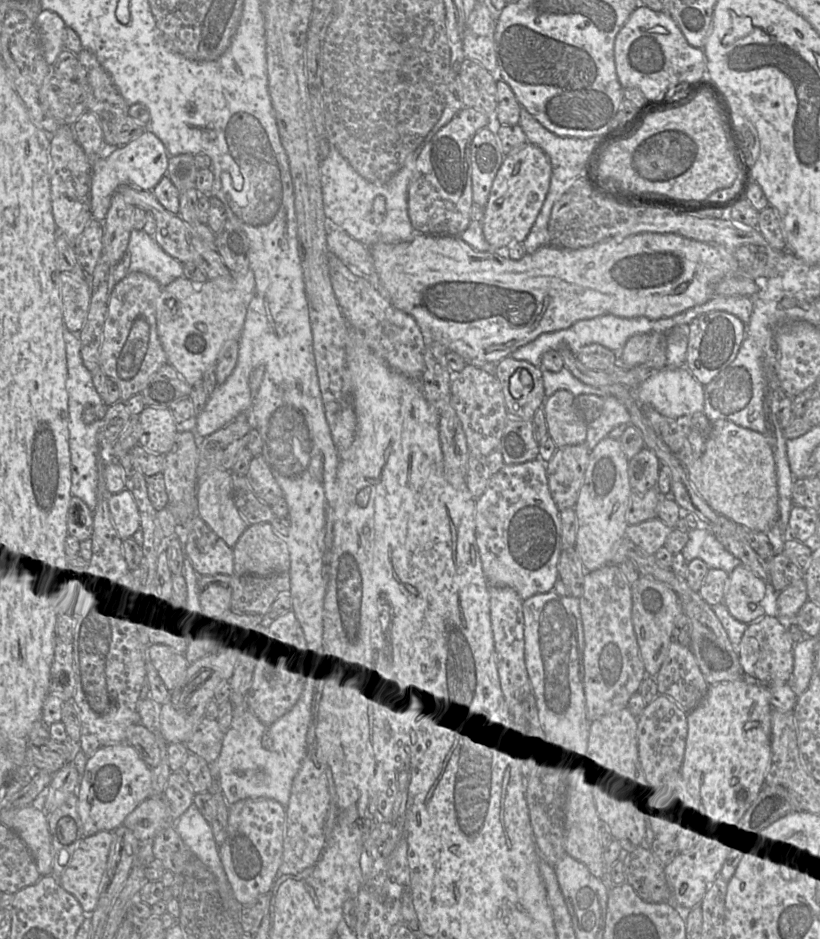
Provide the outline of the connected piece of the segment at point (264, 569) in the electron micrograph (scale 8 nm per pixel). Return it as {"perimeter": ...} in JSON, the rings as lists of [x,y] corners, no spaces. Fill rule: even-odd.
{"perimeter":[[[270,523],[253,524],[240,536],[233,547],[234,575],[269,576],[290,570],[290,555],[286,540],[280,537]]]}

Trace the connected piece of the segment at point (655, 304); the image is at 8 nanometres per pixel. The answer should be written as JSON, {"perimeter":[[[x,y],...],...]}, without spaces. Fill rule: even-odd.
{"perimeter":[[[644,232],[644,233],[639,233],[635,235],[630,235],[624,238],[611,238],[611,239],[605,239],[599,243],[596,243],[592,246],[588,247],[583,247],[579,249],[568,249],[568,248],[558,248],[554,247],[551,245],[545,245],[537,249],[535,252],[528,254],[526,253],[523,258],[519,260],[513,260],[509,258],[505,253],[497,253],[495,251],[476,251],[474,250],[470,245],[468,245],[466,242],[461,240],[460,237],[452,237],[452,236],[437,236],[437,235],[428,235],[428,234],[420,234],[420,233],[415,233],[414,236],[403,242],[399,243],[394,243],[394,244],[388,244],[388,243],[376,243],[373,246],[370,247],[370,253],[373,257],[375,269],[378,275],[378,291],[379,293],[387,298],[389,302],[397,309],[405,312],[406,314],[412,316],[417,325],[419,326],[421,333],[424,338],[424,343],[425,346],[428,346],[431,343],[439,343],[441,344],[447,351],[449,352],[454,352],[461,356],[467,365],[484,365],[484,363],[498,363],[499,361],[503,360],[506,357],[510,357],[510,355],[516,351],[518,348],[530,343],[531,341],[535,340],[538,336],[540,336],[542,333],[547,333],[547,332],[554,332],[562,329],[567,329],[576,322],[580,320],[586,320],[586,319],[592,319],[604,314],[612,314],[618,317],[622,318],[634,318],[634,317],[646,317],[649,319],[661,319],[661,318],[668,318],[675,316],[683,311],[686,311],[692,307],[695,307],[697,305],[701,305],[715,297],[714,295],[714,285],[721,280],[722,278],[728,276],[728,275],[733,275],[733,274],[738,274],[740,273],[739,271],[739,266],[736,261],[736,259],[725,249],[722,247],[719,247],[714,244],[708,244],[705,242],[700,242],[697,240],[685,238],[683,236],[674,234],[674,233],[652,233],[652,232]]]}

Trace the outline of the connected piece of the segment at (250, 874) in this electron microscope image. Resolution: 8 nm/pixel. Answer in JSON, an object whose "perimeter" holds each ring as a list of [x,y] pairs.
{"perimeter":[[[246,798],[243,800],[239,800],[236,803],[231,804],[229,806],[229,818],[228,818],[226,838],[224,842],[221,845],[219,845],[219,854],[220,854],[220,858],[223,864],[224,871],[232,887],[233,893],[237,901],[241,905],[250,904],[255,899],[257,899],[258,896],[262,894],[270,894],[270,892],[272,891],[275,878],[278,874],[280,865],[282,864],[285,837],[286,837],[286,807],[284,807],[278,801],[274,799],[270,799],[270,798]]]}

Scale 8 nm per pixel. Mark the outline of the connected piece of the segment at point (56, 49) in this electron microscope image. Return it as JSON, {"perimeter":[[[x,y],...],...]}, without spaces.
{"perimeter":[[[41,10],[36,18],[36,26],[40,35],[45,61],[52,65],[64,48],[66,25],[55,12]]]}

